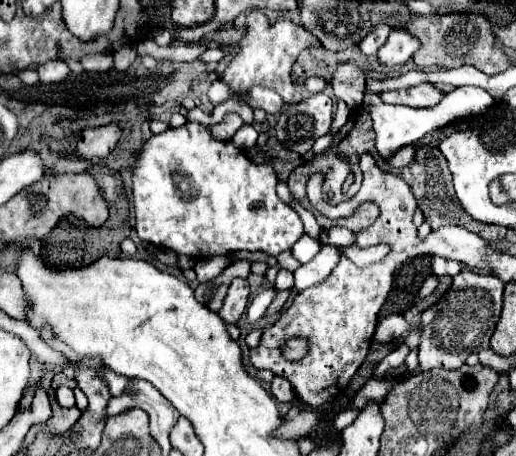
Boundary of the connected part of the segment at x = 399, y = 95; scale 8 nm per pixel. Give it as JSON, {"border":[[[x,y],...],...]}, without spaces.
{"border":[[[423,83],[423,87],[409,87],[409,89],[399,89],[393,93],[381,93],[383,103],[389,105],[407,105],[415,109],[423,107],[433,107],[443,99],[445,91],[441,91],[433,83]]]}

